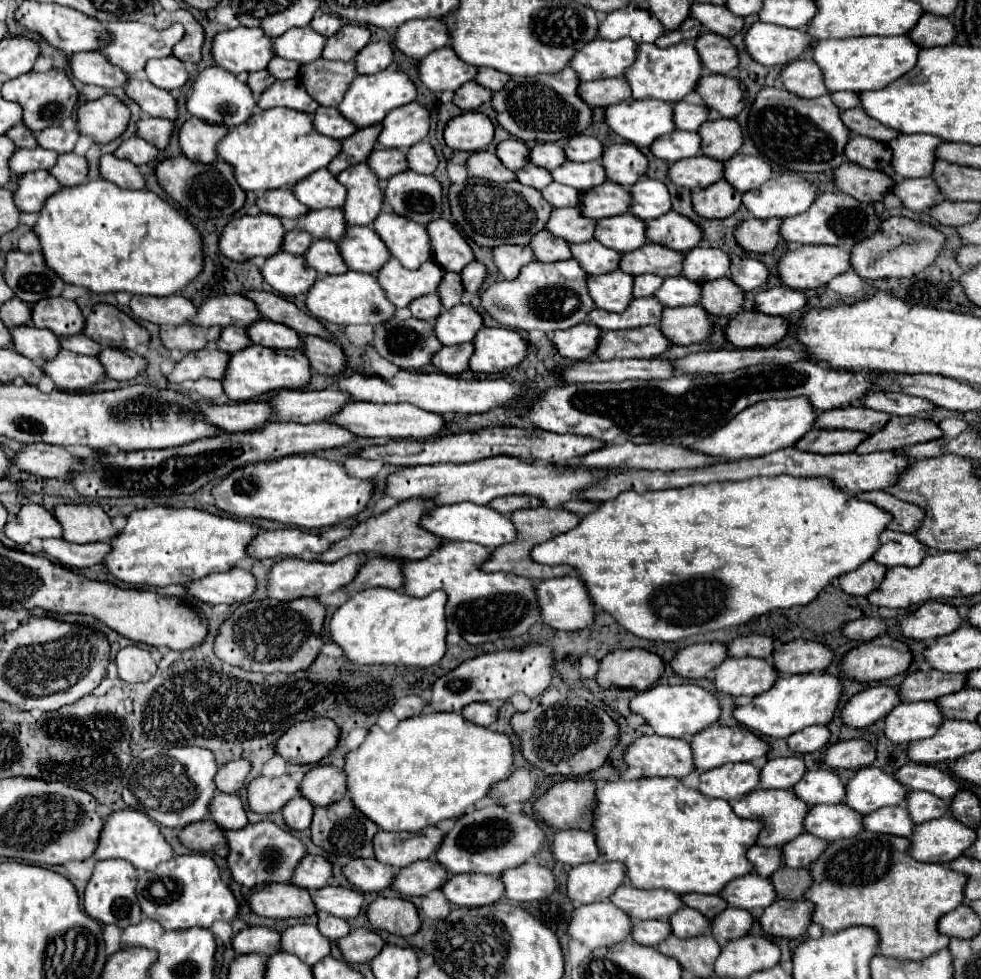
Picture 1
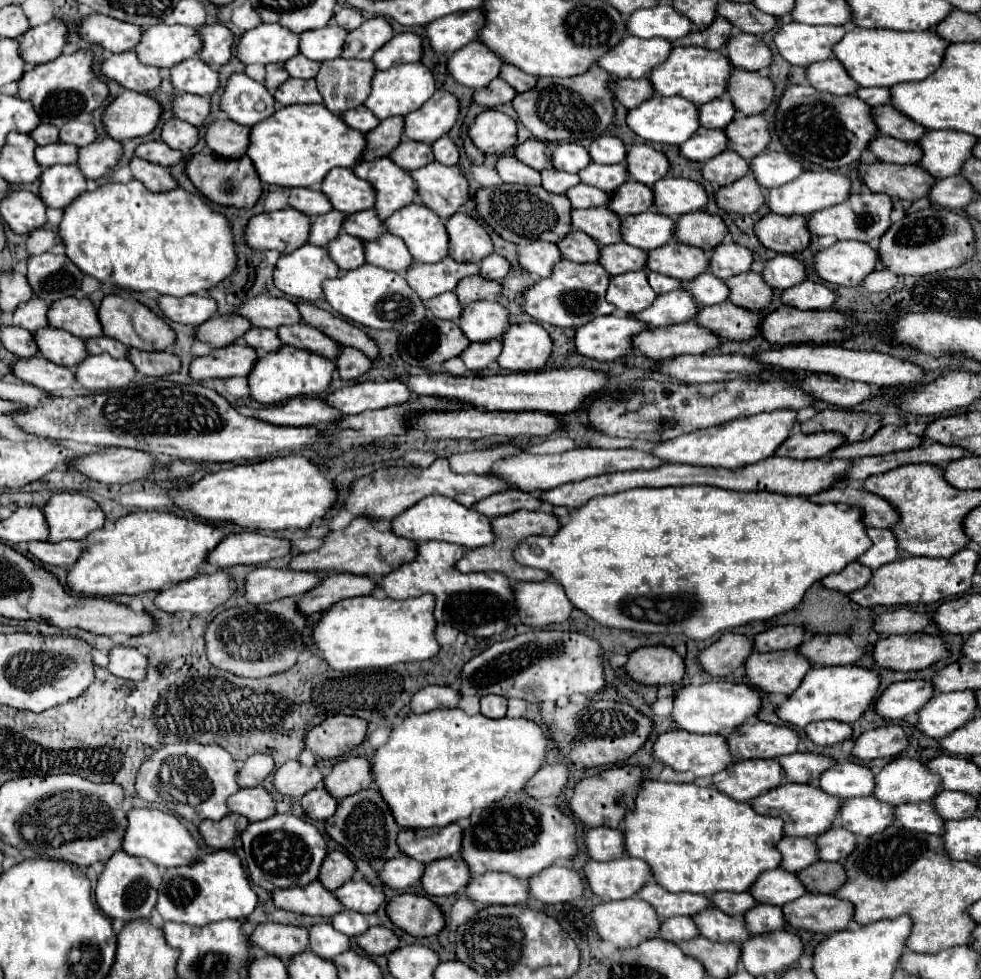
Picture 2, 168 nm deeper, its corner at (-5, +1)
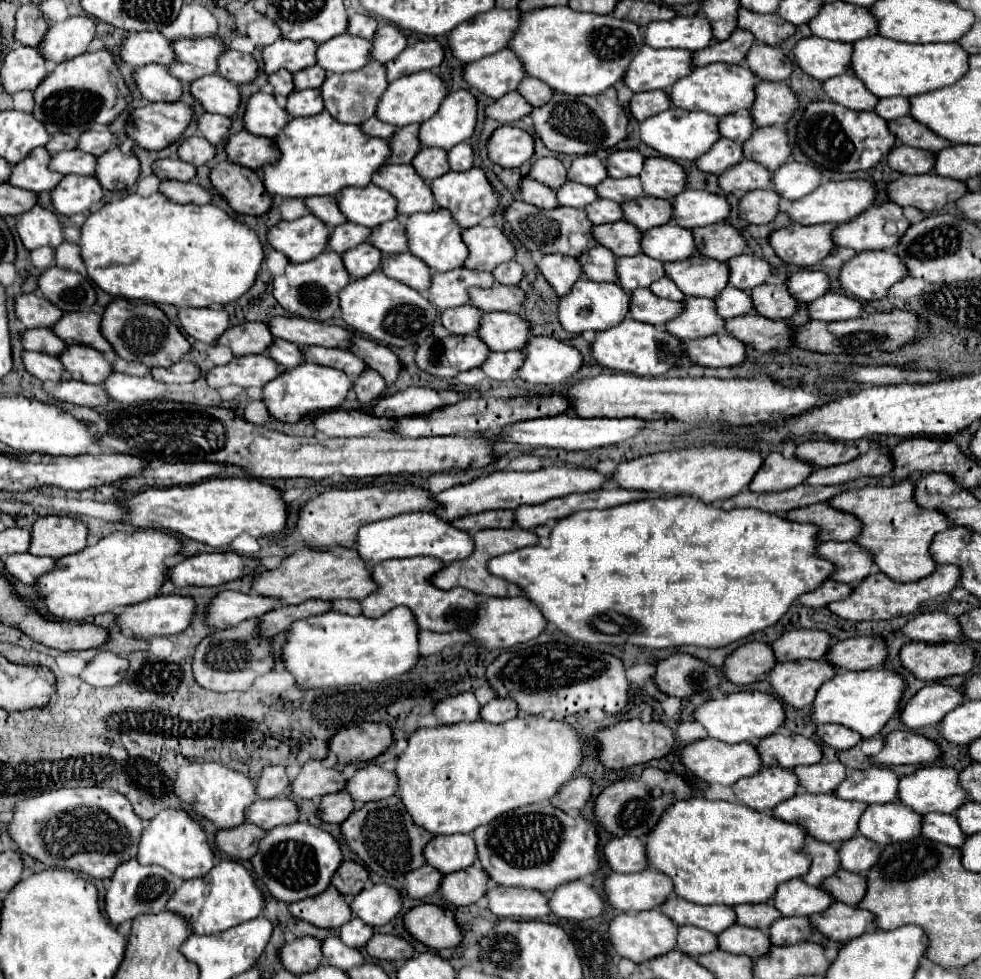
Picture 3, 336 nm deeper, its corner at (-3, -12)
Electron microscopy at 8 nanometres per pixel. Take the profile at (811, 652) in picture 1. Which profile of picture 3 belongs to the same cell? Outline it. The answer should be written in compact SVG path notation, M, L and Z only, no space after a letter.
M854 636L836 642L826 660L840 670L872 670L880 668L888 656L888 646L878 636Z

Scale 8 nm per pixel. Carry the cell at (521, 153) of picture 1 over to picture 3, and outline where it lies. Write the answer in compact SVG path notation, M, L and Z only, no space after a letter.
M540 158L540 160L536 160L532 170L530 170L530 178L546 184L552 190L558 190L562 184L568 182L566 168L556 158Z

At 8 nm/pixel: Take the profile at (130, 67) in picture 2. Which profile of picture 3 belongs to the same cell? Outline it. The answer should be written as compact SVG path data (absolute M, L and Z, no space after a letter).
M148 64L134 72L140 94L150 102L176 102L182 94L182 84L164 66Z

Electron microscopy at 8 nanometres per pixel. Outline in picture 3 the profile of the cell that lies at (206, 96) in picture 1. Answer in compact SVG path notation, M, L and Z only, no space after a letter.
M256 92L248 100L244 122L246 130L250 130L252 134L274 138L278 136L278 132L282 132L286 122L290 122L290 114L282 106L278 106L272 94Z

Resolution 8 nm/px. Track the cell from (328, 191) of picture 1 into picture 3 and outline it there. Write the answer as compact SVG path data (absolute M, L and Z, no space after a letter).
M368 184L366 188L344 188L338 196L338 206L354 224L384 224L388 220L398 218L396 198L388 190L378 188L376 184Z

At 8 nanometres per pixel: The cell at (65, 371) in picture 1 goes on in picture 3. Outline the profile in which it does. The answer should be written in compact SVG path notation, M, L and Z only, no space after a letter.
M114 372L108 376L104 382L104 390L110 394L112 400L130 404L130 406L140 406L148 400L158 400L166 394L166 386L152 376L136 378L136 376L126 376L122 372Z

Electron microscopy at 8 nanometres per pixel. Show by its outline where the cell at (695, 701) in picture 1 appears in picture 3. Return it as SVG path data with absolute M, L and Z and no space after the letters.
M734 692L720 700L708 700L696 710L696 720L708 730L708 736L724 742L750 742L758 744L762 738L778 732L786 720L784 704L768 692Z

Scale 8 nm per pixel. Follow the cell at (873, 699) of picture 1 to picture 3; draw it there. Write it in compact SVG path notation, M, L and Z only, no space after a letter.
M944 684L924 686L902 710L900 718L908 728L940 724L942 718L964 702L964 692Z

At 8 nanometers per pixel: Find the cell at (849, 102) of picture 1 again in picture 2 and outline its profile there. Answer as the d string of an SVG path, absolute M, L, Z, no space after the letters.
M860 87L860 89L856 89L856 97L862 99L864 103L868 103L870 107L874 107L874 105L880 105L880 103L888 103L890 91L882 89L882 87L872 87L872 89Z

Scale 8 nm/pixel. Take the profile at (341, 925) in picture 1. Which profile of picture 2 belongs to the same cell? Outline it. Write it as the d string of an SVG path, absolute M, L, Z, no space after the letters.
M340 911L338 915L332 917L332 925L336 931L348 935L348 937L356 937L360 933L364 933L368 929L368 923L364 919L362 913L356 913L356 911Z

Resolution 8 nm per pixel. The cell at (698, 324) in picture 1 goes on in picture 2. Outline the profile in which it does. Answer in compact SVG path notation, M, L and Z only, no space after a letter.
M724 301L710 307L700 307L692 321L706 327L716 337L720 335L722 339L744 341L756 337L760 319L762 315L758 311L746 311L742 307L734 307L732 303Z

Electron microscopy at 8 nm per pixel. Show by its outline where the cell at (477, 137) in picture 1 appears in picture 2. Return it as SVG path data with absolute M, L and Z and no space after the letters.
M484 111L470 125L468 137L484 153L504 153L516 143L516 123L500 111Z

